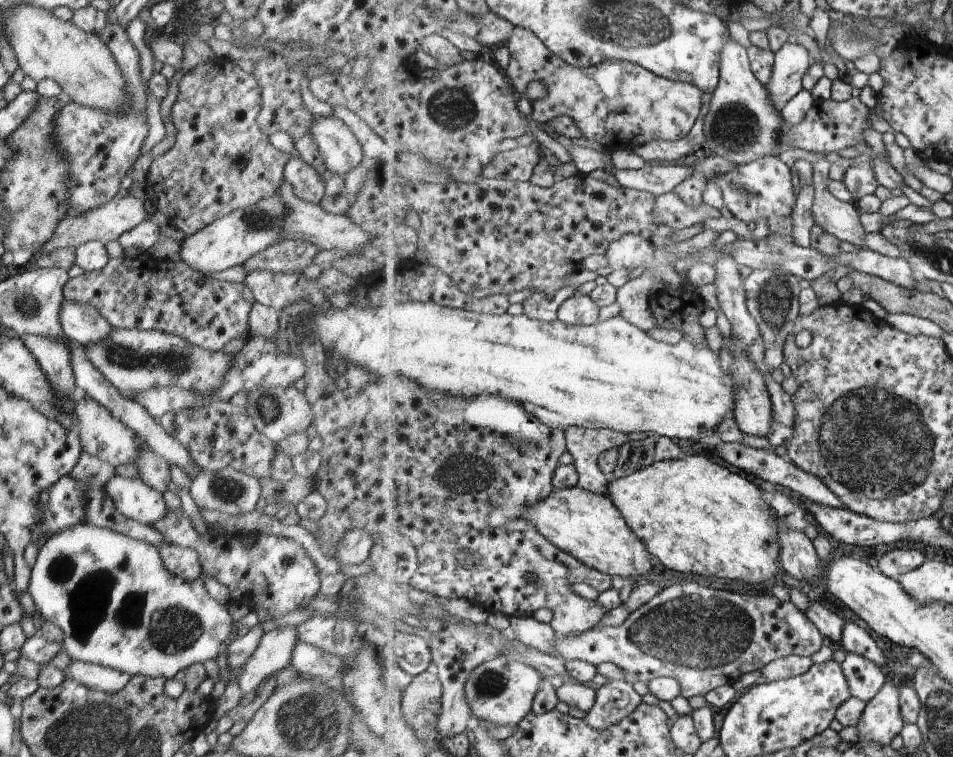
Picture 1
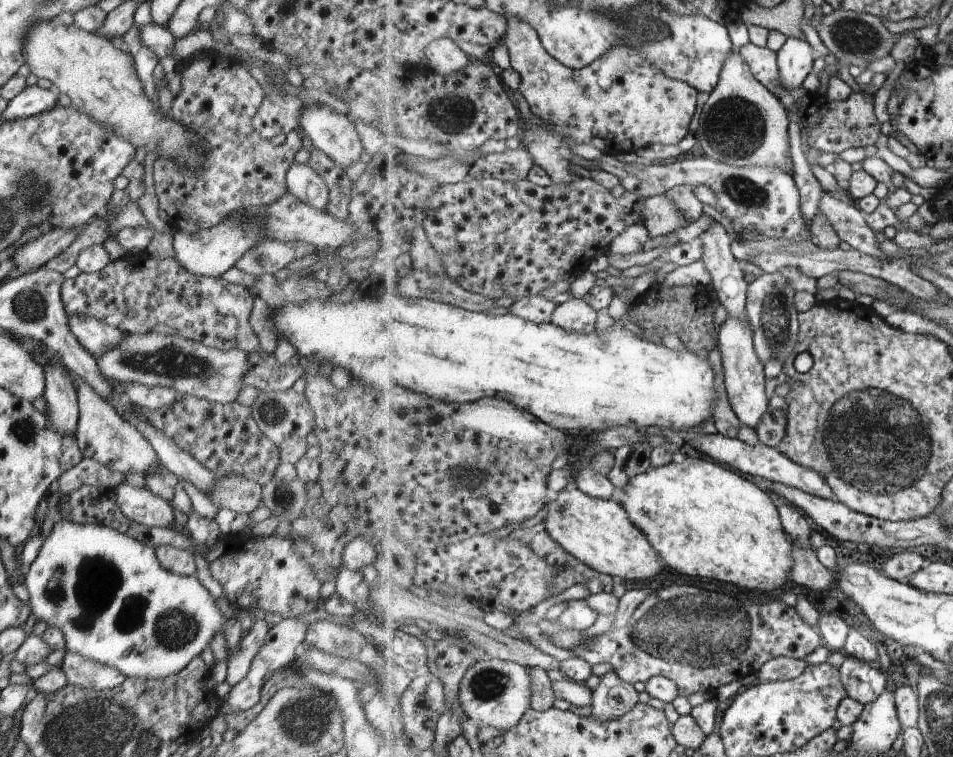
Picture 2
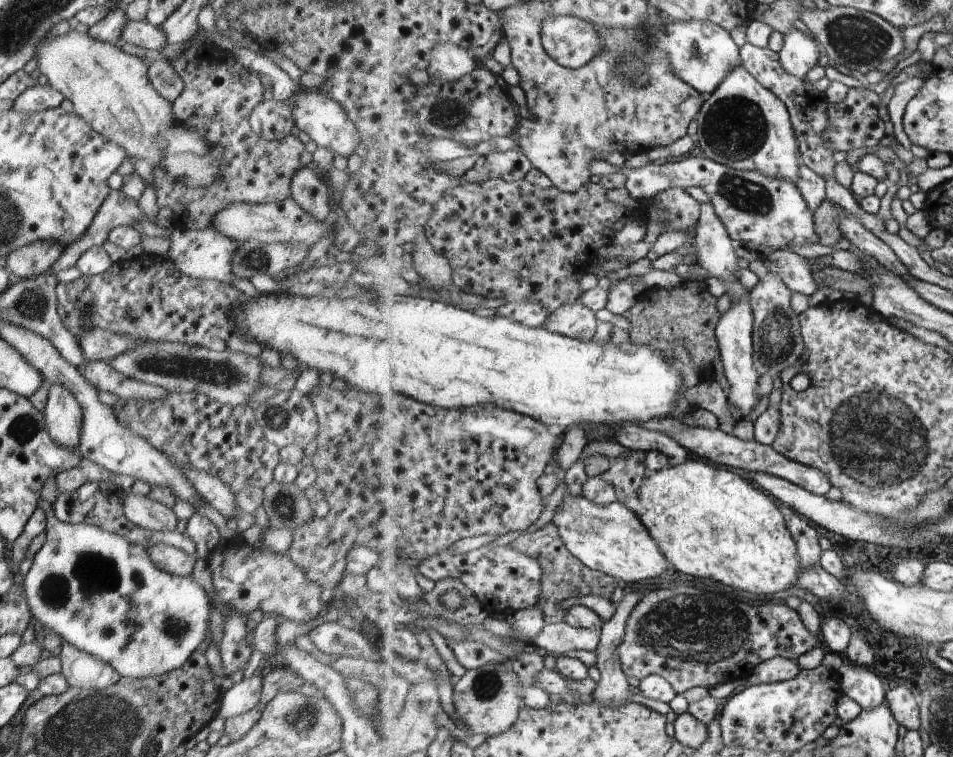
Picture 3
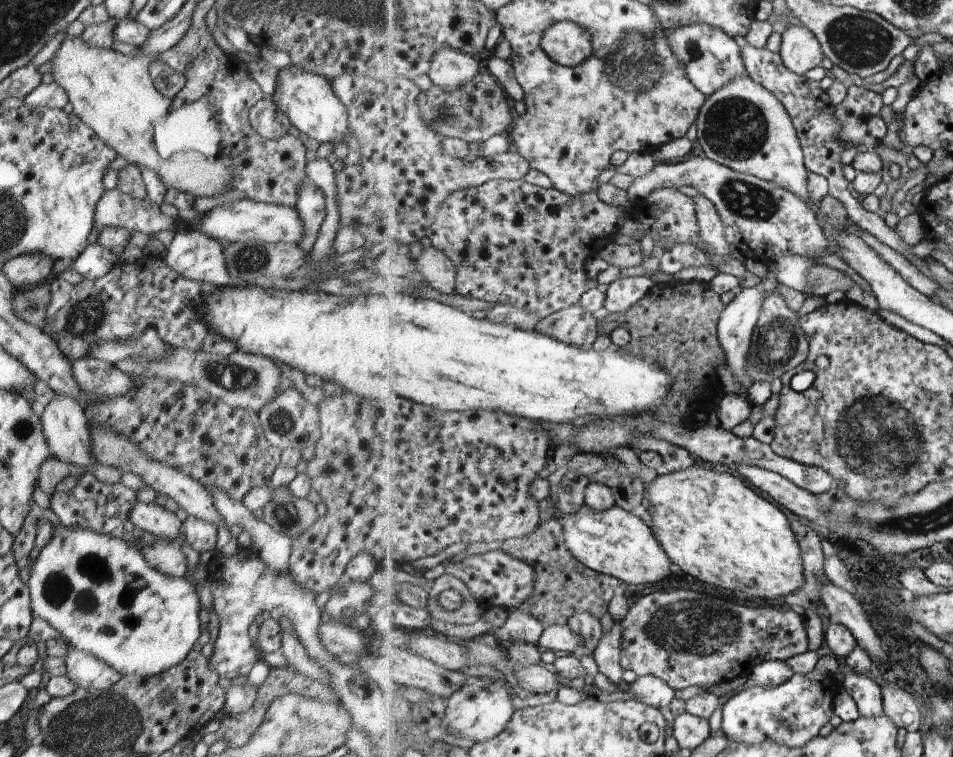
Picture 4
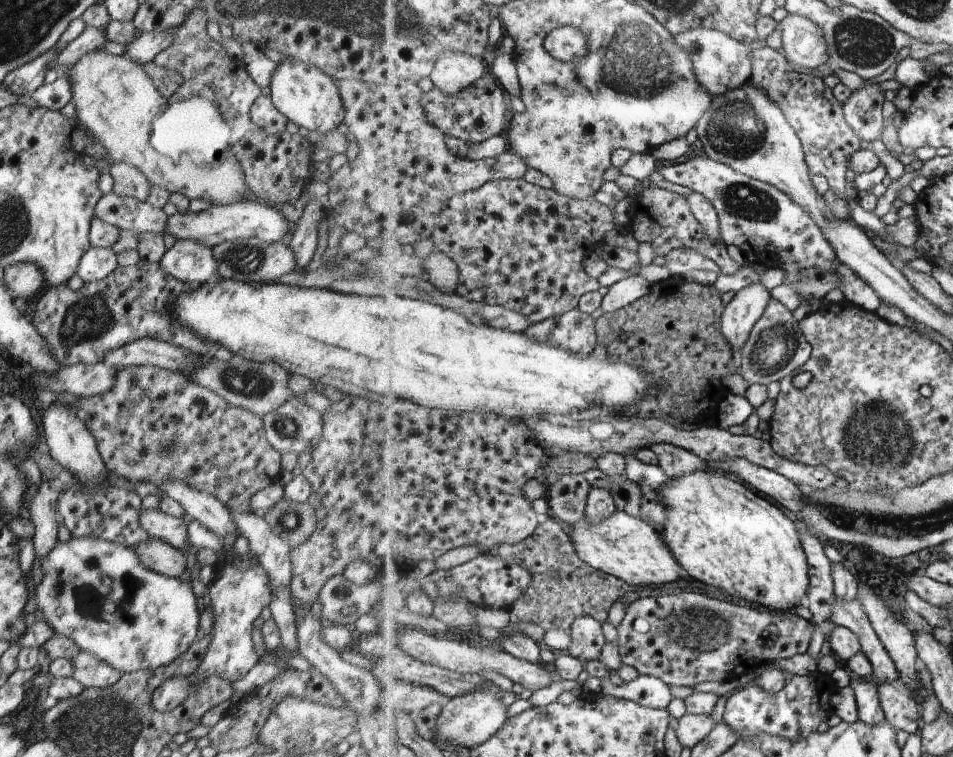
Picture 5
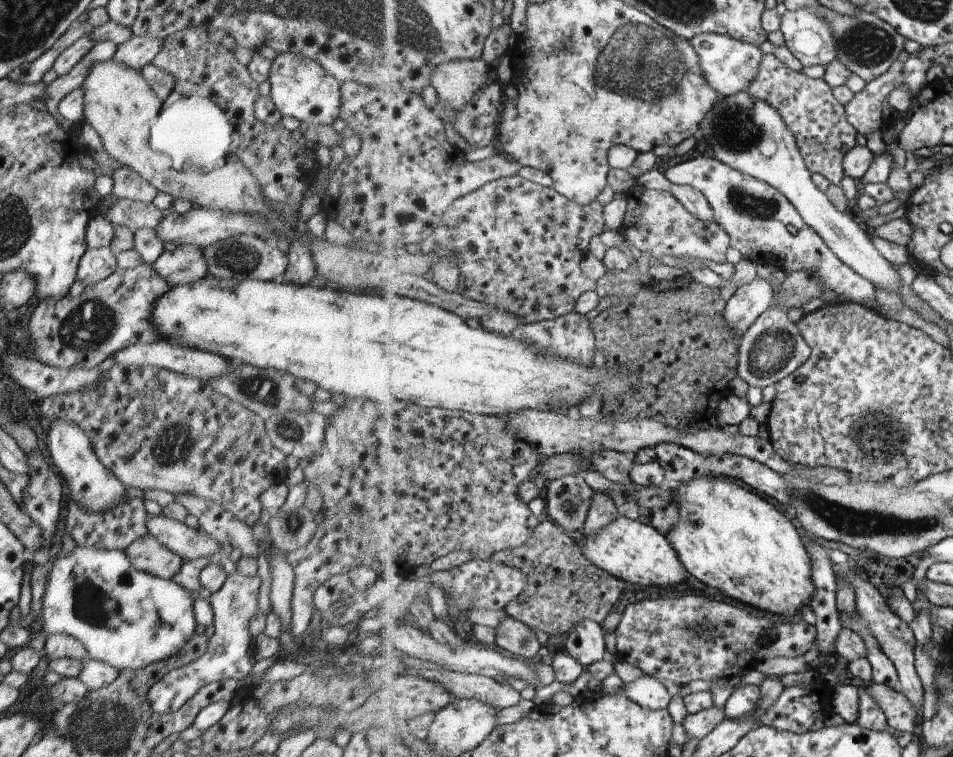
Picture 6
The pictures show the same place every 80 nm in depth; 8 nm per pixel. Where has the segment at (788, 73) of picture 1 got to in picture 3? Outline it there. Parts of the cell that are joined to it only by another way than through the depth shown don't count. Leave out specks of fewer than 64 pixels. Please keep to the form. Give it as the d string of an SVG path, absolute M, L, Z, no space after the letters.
M799 28L791 29L783 38L784 43L779 52L782 65L792 75L800 79L806 78L809 70L821 63L817 38L801 32Z

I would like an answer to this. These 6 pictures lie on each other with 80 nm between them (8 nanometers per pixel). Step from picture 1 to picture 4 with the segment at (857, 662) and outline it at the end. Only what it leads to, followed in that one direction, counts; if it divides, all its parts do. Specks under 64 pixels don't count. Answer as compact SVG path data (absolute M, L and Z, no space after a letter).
M851 669L844 678L843 689L851 693L863 717L880 717L885 714L882 687L873 677Z

